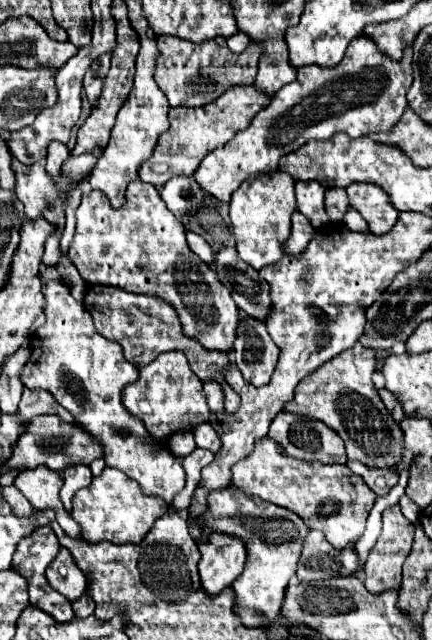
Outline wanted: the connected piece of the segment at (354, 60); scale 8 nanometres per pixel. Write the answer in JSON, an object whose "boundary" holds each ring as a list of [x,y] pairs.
{"boundary":[[[359,36],[347,46],[347,54],[339,66],[301,66],[295,82],[283,86],[243,132],[237,132],[223,148],[207,154],[193,178],[207,194],[229,202],[243,180],[255,174],[275,172],[279,158],[295,152],[309,138],[325,140],[337,132],[359,138],[391,130],[407,108],[405,96],[413,82],[411,54],[413,50],[407,48],[401,62],[395,62],[381,54],[369,38]]]}

